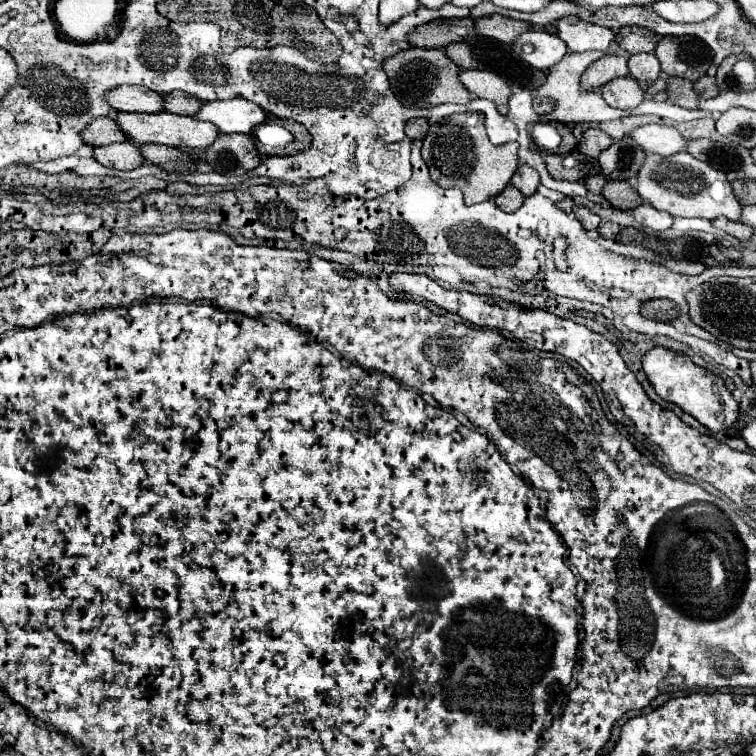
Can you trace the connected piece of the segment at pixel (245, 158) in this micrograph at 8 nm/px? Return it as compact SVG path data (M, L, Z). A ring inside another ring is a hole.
M218 134L214 144L206 148L204 160L214 172L232 176L244 176L260 164L260 156L250 134Z

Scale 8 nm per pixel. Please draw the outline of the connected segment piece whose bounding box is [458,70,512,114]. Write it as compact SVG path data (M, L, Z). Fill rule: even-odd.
M462 70L458 78L472 96L494 102L496 110L500 114L508 112L508 98L510 98L512 90L504 82L504 78L500 78L498 74L492 74L488 70Z

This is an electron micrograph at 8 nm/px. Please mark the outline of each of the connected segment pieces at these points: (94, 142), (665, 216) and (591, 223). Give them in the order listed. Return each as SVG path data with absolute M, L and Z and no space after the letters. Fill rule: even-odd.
M94 118L84 128L82 140L88 146L104 146L104 144L112 144L112 142L124 142L126 136L122 134L122 130L118 130L118 126L112 118Z
M640 204L632 210L632 216L636 222L640 222L642 226L650 228L650 230L668 230L674 222L674 218L668 212L660 212L650 204Z
M576 206L576 208L574 208L574 214L576 214L576 218L582 222L582 226L584 226L586 230L596 230L598 224L600 224L600 216L592 214L592 212L590 212L588 208L584 208L584 206Z

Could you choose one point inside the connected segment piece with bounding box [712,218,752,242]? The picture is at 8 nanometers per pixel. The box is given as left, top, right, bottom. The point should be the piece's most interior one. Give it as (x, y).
(737, 229)

